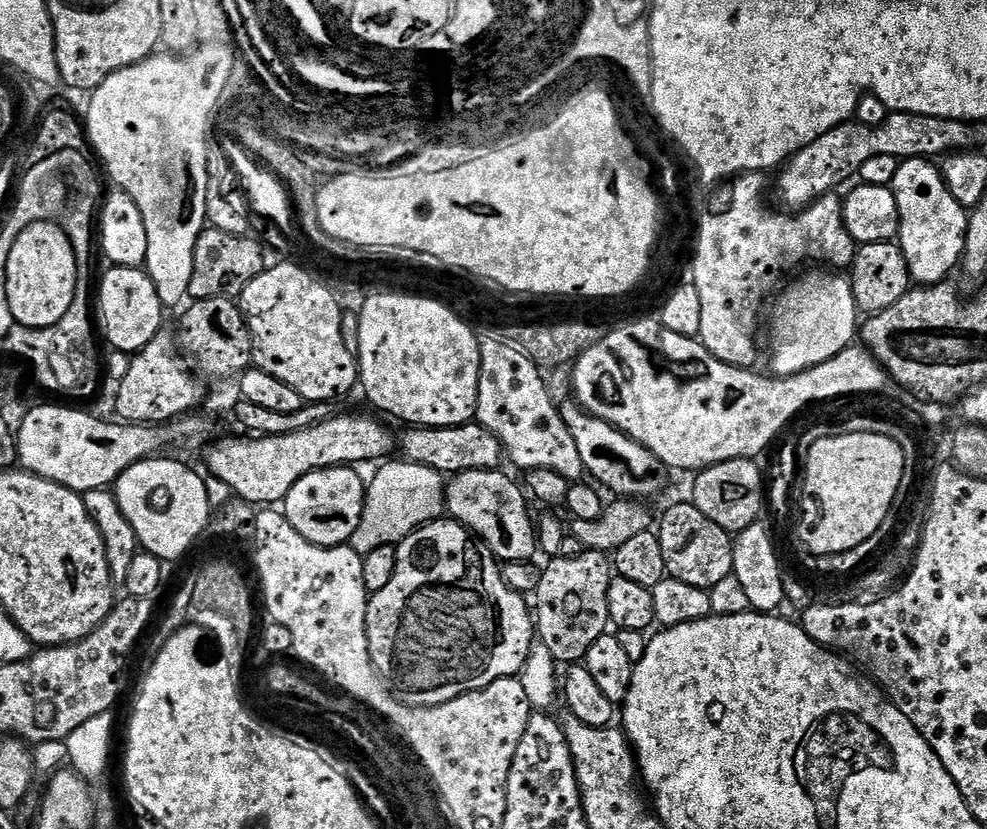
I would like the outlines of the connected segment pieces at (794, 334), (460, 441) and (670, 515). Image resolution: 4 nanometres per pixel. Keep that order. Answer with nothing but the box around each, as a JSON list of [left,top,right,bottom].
[[772,270,858,377],[402,422,506,478],[656,500,734,590]]

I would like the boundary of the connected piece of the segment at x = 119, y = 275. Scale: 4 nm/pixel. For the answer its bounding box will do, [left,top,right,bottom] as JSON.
[99,266,166,354]

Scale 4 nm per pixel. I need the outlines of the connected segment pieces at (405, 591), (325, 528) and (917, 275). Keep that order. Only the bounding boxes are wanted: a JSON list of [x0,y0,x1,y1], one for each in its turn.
[[366,518,534,706],[282,466,366,548],[890,157,968,286]]

